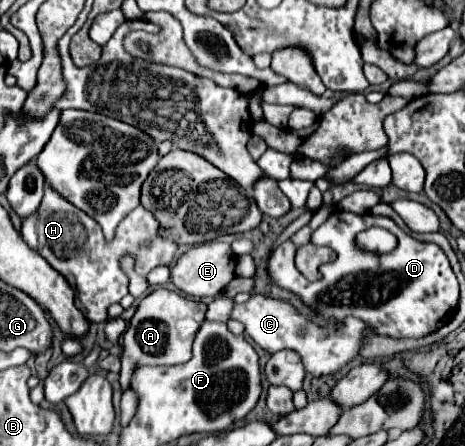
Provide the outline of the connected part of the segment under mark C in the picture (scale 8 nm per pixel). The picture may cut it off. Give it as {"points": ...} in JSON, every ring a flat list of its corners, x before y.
{"points":[[254,295,246,303,234,305,230,319,240,321,246,327,246,335,250,335,262,349,270,353,276,353,282,349,296,351,302,357,306,371,312,373,314,377,336,373,346,363,350,363,358,355,364,335,370,333,370,329,366,329,366,325,362,325,362,321,358,321,356,317,348,317,342,329,314,325,312,321,298,315,294,307,288,305,286,301,264,297,264,295]]}

